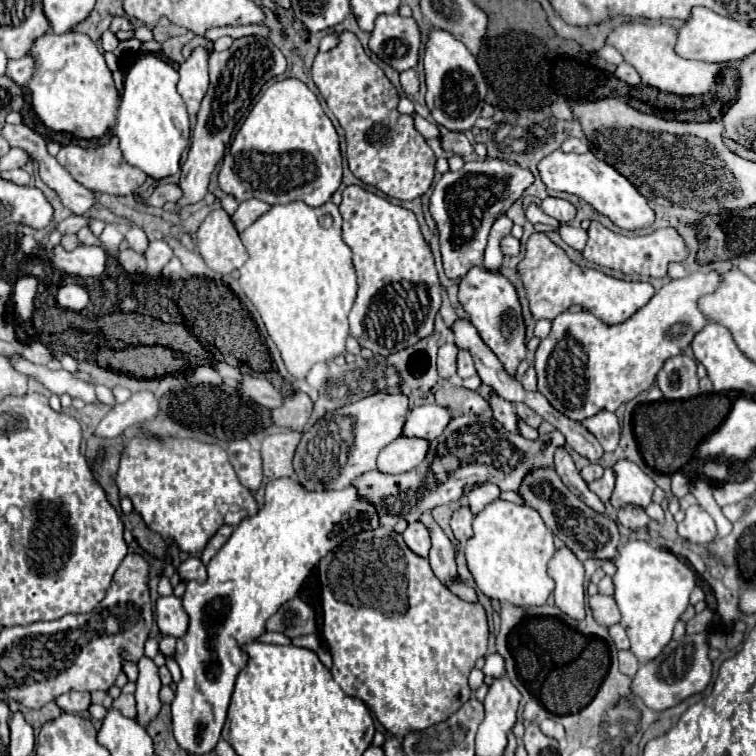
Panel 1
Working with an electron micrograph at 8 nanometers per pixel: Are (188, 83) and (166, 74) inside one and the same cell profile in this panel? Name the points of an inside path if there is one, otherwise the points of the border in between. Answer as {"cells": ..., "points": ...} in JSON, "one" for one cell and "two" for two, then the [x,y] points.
{"cells":"two","points":[[178,70],[180,78],[177,84],[177,92],[179,92],[181,98],[183,98],[183,100],[185,101],[190,119],[193,120]]}

